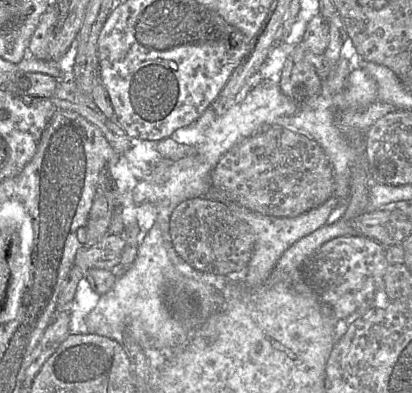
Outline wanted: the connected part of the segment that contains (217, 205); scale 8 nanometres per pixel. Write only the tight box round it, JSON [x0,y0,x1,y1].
[169,198,256,276]

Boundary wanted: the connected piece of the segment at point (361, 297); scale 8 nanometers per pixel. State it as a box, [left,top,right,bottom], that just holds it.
[300,236,387,321]

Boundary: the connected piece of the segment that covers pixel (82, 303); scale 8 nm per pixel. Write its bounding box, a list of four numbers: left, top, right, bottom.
[69,273,100,335]

